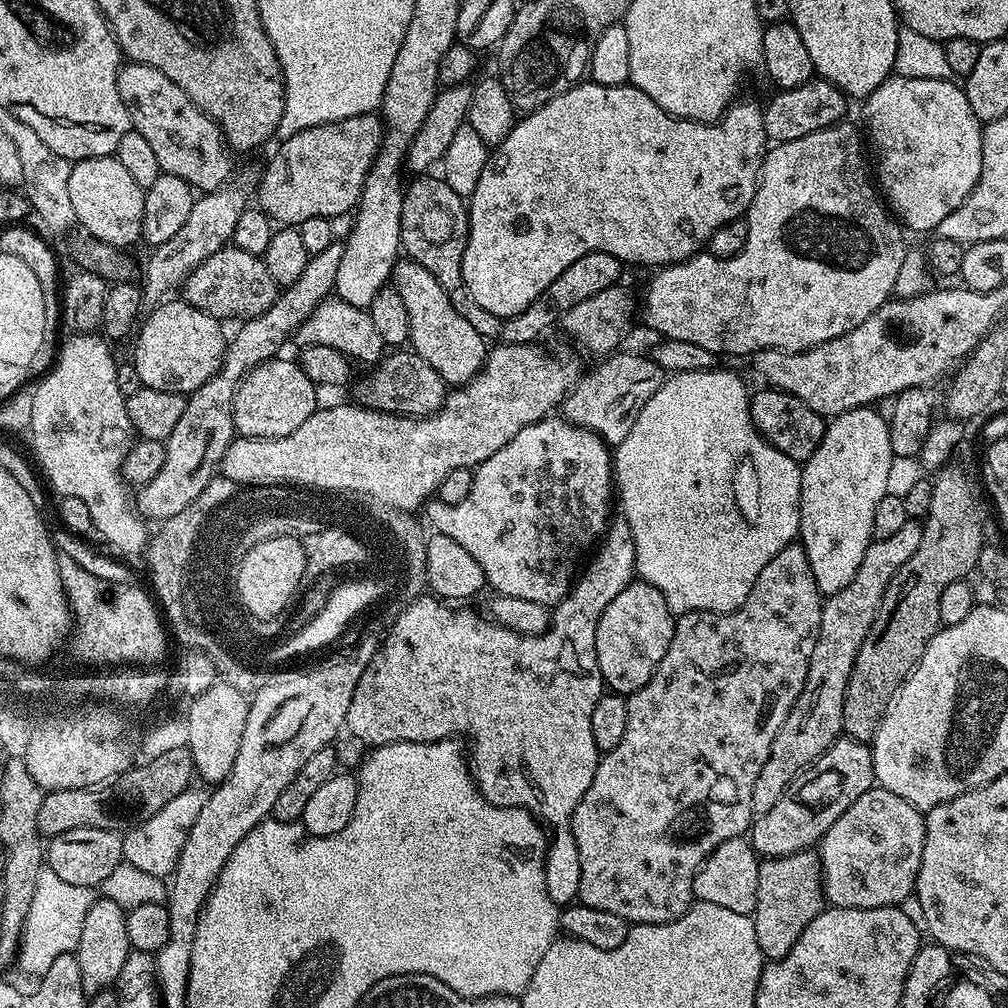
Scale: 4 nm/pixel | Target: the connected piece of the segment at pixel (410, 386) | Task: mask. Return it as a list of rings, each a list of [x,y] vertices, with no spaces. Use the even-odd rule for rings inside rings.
[[[396,350],[391,354],[385,355],[371,369],[372,372],[368,376],[368,380],[364,380],[356,388],[355,399],[359,401],[363,407],[374,408],[382,412],[391,412],[397,416],[428,416],[431,412],[437,412],[441,404],[444,403],[446,395],[446,385],[444,379],[438,374],[438,370],[434,370],[434,366],[430,366],[430,362],[426,362],[418,355],[417,352],[411,350]]]

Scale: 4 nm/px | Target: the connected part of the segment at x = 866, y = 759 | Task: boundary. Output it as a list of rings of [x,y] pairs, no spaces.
[[[841,738],[833,742],[813,764],[801,771],[778,798],[774,810],[756,816],[750,825],[750,839],[756,855],[761,858],[789,856],[811,849],[842,818],[854,801],[874,786],[872,749],[865,741]]]

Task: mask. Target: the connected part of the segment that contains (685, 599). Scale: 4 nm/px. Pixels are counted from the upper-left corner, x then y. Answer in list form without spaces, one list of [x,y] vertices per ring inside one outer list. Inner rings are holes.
[[[717,366],[705,372],[677,372],[665,379],[664,385],[642,406],[636,421],[628,428],[626,438],[614,448],[614,488],[618,493],[618,508],[622,518],[630,526],[636,555],[635,571],[639,579],[648,581],[660,593],[674,614],[685,612],[732,612],[746,602],[758,574],[787,546],[800,535],[800,469],[801,465],[794,458],[782,454],[770,442],[760,436],[754,426],[750,412],[750,388],[747,388],[732,372],[723,372]]]

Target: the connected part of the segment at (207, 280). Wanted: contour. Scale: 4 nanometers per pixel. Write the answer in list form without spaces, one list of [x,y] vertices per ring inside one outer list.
[[[225,246],[210,254],[210,258],[199,264],[182,285],[182,299],[187,304],[221,322],[243,322],[265,314],[277,295],[278,285],[270,278],[270,270],[266,270],[263,259],[235,246]]]

